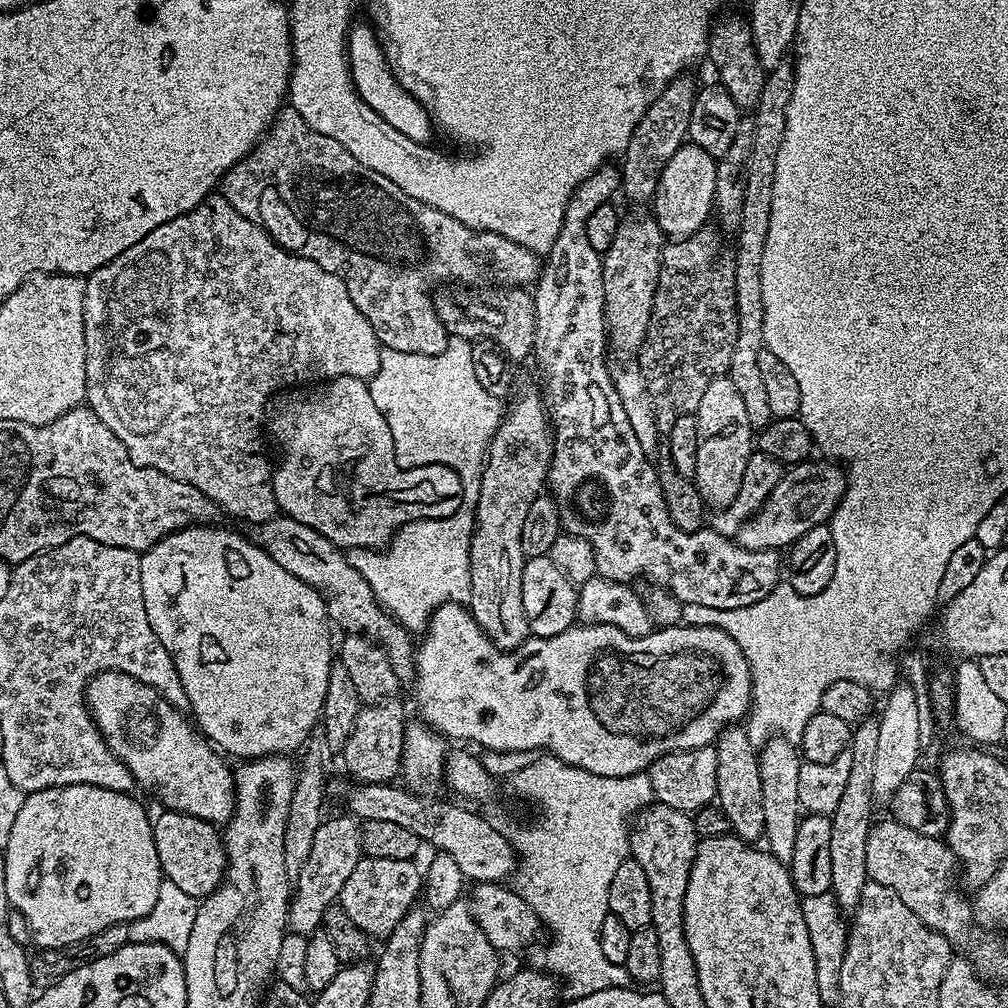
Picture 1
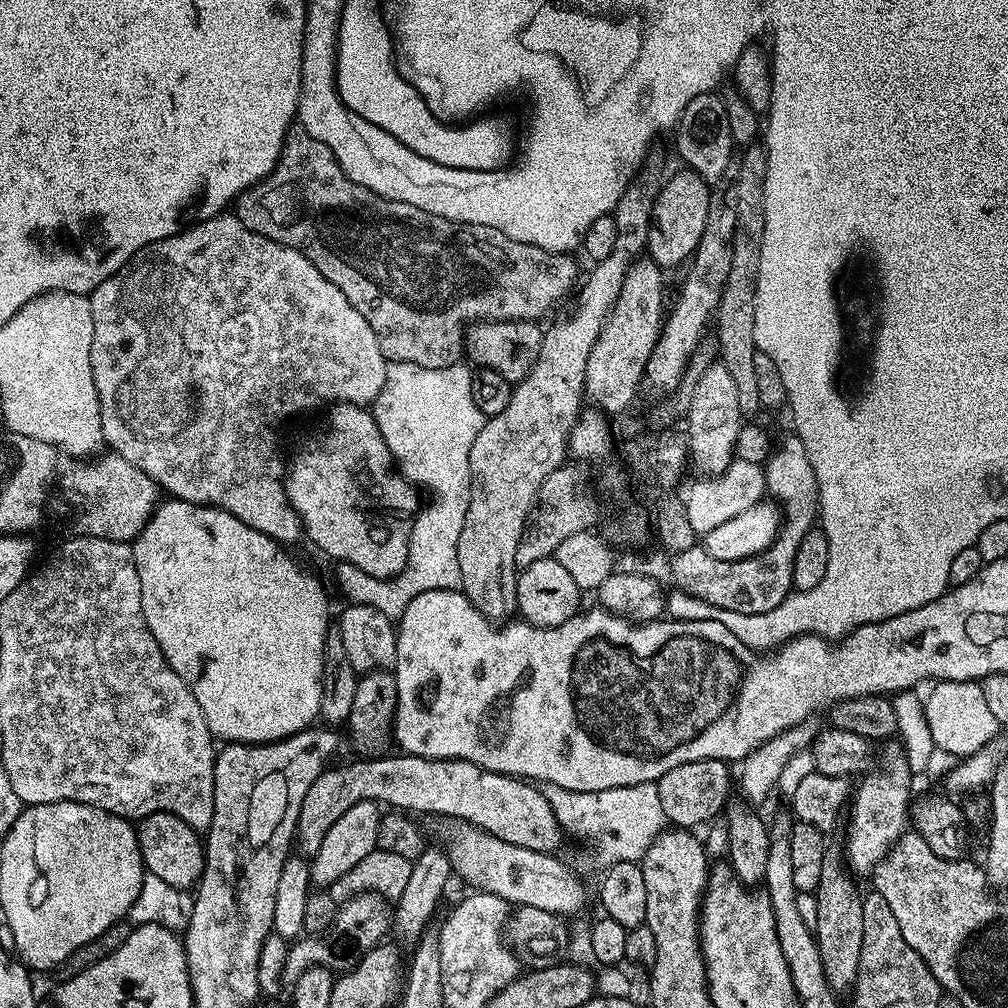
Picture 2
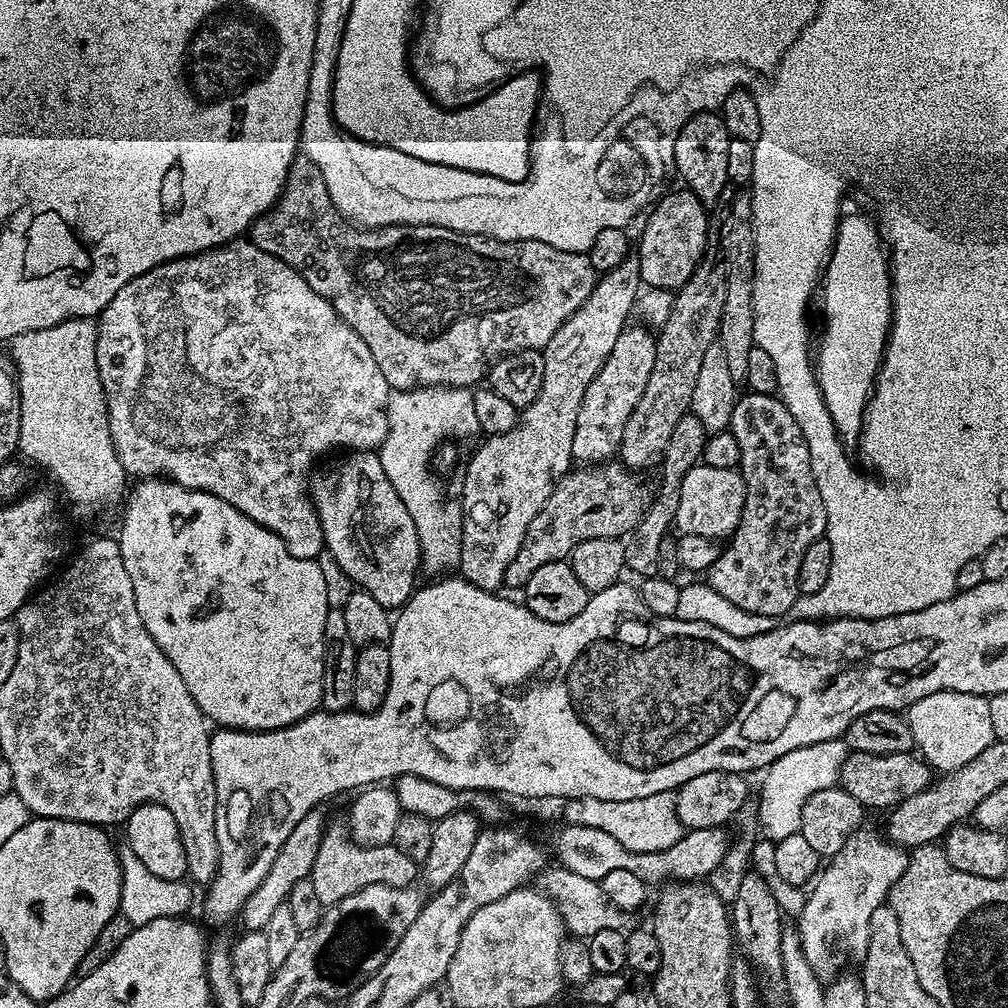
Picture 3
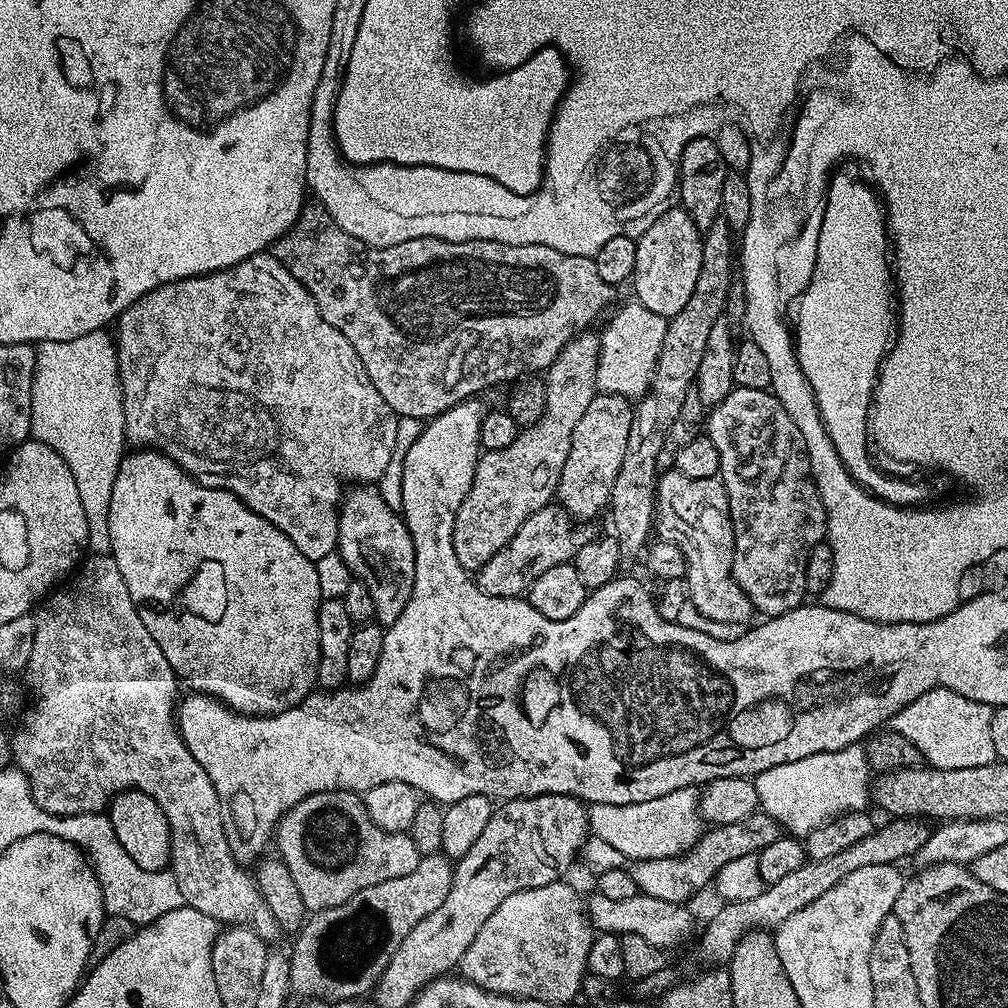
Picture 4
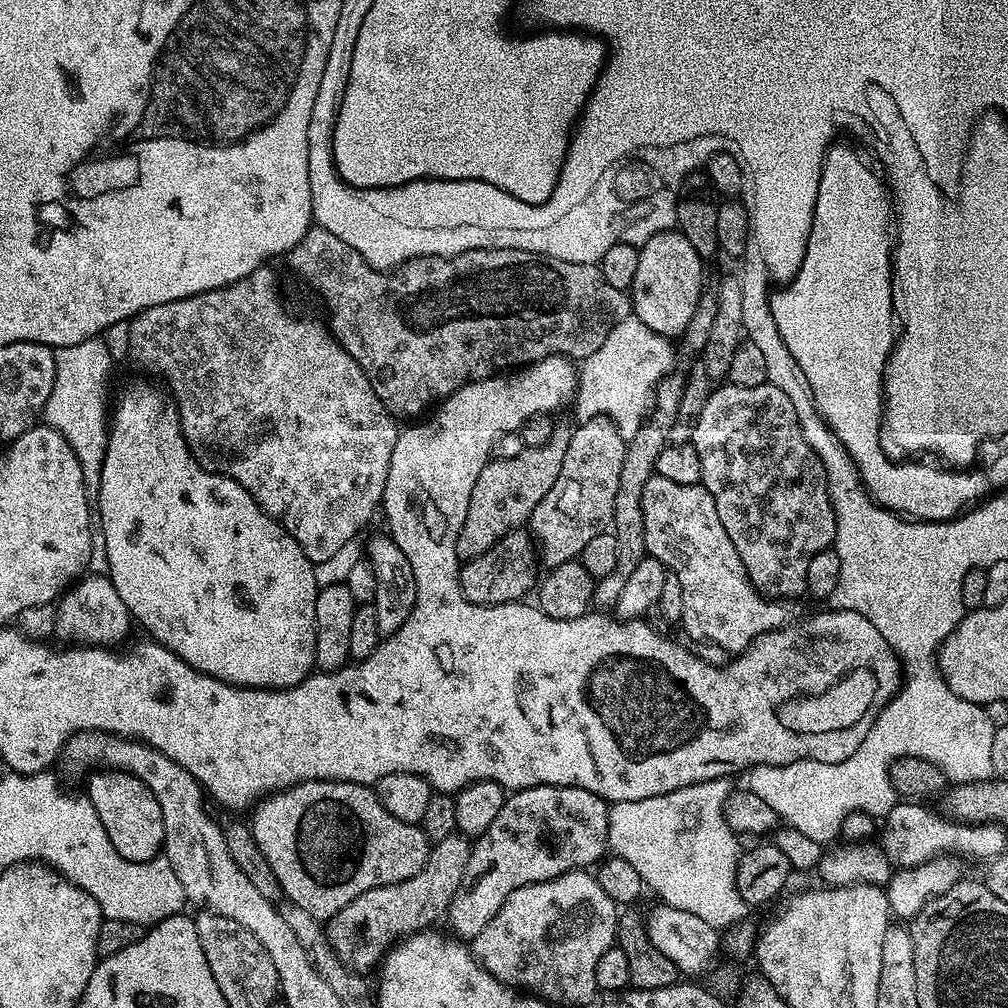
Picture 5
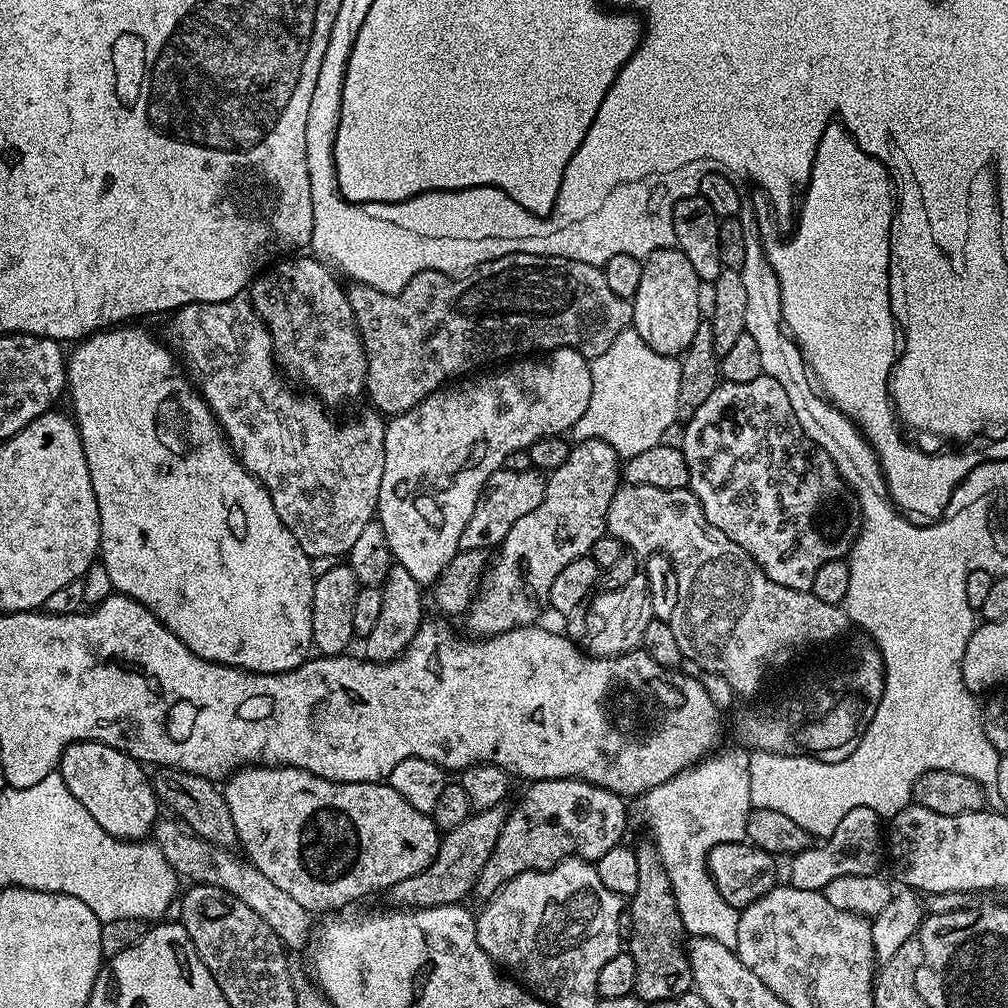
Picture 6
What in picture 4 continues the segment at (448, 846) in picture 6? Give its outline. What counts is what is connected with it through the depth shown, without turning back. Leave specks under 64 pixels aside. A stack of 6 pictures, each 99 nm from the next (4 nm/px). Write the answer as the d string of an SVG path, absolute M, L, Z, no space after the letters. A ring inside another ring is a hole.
M435 852L429 856L421 856L418 866L410 870L402 878L390 878L390 882L378 882L378 886L366 886L366 890L358 890L354 898L346 898L342 906L330 906L321 912L311 913L305 919L300 931L295 933L296 945L290 951L290 978L293 993L307 998L319 998L329 1002L337 1000L359 1001L359 996L364 996L373 991L380 975L386 970L390 958L402 946L402 938L426 918L426 914L434 914L446 894L450 894L452 885L453 861L443 852Z

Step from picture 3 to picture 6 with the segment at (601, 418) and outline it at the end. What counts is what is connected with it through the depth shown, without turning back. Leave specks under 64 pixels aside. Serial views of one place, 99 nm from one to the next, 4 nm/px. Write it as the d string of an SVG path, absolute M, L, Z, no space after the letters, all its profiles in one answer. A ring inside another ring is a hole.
M581 440L571 445L564 463L547 477L542 502L510 526L510 534L506 534L497 556L489 563L476 599L466 613L473 637L497 636L539 621L536 619L548 608L550 582L570 562L589 555L594 542L605 535L610 502L621 484L622 460L607 442Z

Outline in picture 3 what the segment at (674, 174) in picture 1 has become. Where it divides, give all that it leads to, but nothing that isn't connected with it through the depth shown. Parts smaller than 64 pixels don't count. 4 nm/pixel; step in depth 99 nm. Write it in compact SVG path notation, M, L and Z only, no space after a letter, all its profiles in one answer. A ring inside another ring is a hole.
M687 190L668 192L662 196L651 205L644 233L640 236L640 278L649 289L679 290L692 277L692 272L706 255L710 239L709 209Z

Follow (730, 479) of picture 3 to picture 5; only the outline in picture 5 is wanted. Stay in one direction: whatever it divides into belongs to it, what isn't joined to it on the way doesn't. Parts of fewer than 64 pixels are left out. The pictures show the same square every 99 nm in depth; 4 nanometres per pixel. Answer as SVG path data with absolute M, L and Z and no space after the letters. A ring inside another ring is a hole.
M652 475L650 482L646 482L646 490L642 490L642 522L647 555L659 560L682 582L684 609L679 623L684 624L690 639L705 640L732 652L728 654L739 654L756 636L784 628L797 619L798 613L788 605L791 603L787 599L769 598L749 582L746 566L742 566L742 558L738 558L738 550L734 550L734 542L730 542L730 534L726 534L726 526L722 526L722 518L718 518L718 506L714 506L714 498L703 484L679 485L669 478Z

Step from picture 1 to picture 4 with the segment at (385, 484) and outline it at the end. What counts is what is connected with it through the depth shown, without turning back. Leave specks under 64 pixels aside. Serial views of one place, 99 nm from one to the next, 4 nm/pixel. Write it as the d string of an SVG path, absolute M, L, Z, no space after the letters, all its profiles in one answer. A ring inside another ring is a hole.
M352 486L345 491L340 502L336 551L345 560L353 577L364 583L370 592L376 607L375 623L387 626L398 622L398 614L406 610L406 602L410 602L410 590L414 590L414 542L410 538L410 530L404 525L403 515L393 505L385 502L379 487Z

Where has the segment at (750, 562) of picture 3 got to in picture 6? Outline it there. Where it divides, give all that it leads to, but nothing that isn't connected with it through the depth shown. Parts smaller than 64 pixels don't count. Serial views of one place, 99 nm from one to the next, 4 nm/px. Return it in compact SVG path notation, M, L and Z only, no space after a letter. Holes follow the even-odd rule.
M763 375L754 378L754 382L719 383L714 392L710 394L710 398L707 398L702 406L698 406L694 416L683 425L682 429L684 429L682 449L686 464L689 466L688 487L698 498L706 518L711 524L718 526L722 534L738 542L738 546L742 546L742 550L746 550L746 554L750 554L750 558L754 558L754 562L758 562L762 571L774 582L778 582L778 586L811 592L814 586L814 574L818 574L818 569L826 562L845 559L851 552L852 543L856 541L856 533L860 531L860 503L856 501L856 495L853 494L852 489L838 474L830 454L826 454L826 450L819 448L804 433L802 426L798 426L798 418L794 418L794 406L790 406L790 397L786 395L786 390L782 390L782 386L778 386L774 378Z

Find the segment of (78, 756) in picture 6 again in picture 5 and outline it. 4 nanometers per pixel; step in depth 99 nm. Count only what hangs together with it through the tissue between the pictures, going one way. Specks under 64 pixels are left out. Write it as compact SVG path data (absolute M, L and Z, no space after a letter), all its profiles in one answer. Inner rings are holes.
M104 768L91 773L86 795L88 801L98 810L98 818L102 818L102 826L106 826L106 834L110 842L114 842L114 850L122 854L130 862L146 862L161 855L164 842L164 815L162 806L158 806L158 798L134 774L118 772L114 768Z

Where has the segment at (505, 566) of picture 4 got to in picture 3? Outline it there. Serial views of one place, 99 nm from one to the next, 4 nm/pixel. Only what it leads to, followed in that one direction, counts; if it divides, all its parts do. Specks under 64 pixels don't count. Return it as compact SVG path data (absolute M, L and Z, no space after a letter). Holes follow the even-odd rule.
M605 462L599 466L576 466L565 472L552 488L550 498L546 498L542 510L538 510L534 522L530 522L526 530L526 538L518 554L514 554L514 562L506 566L505 585L509 589L511 587L516 590L523 589L524 584L530 582L530 574L534 574L534 570L555 560L571 557L574 546L578 546L578 542L583 540L590 538L614 540L627 537L636 524L643 519L646 509L646 500L640 497L640 488L632 476L635 475L620 462Z

